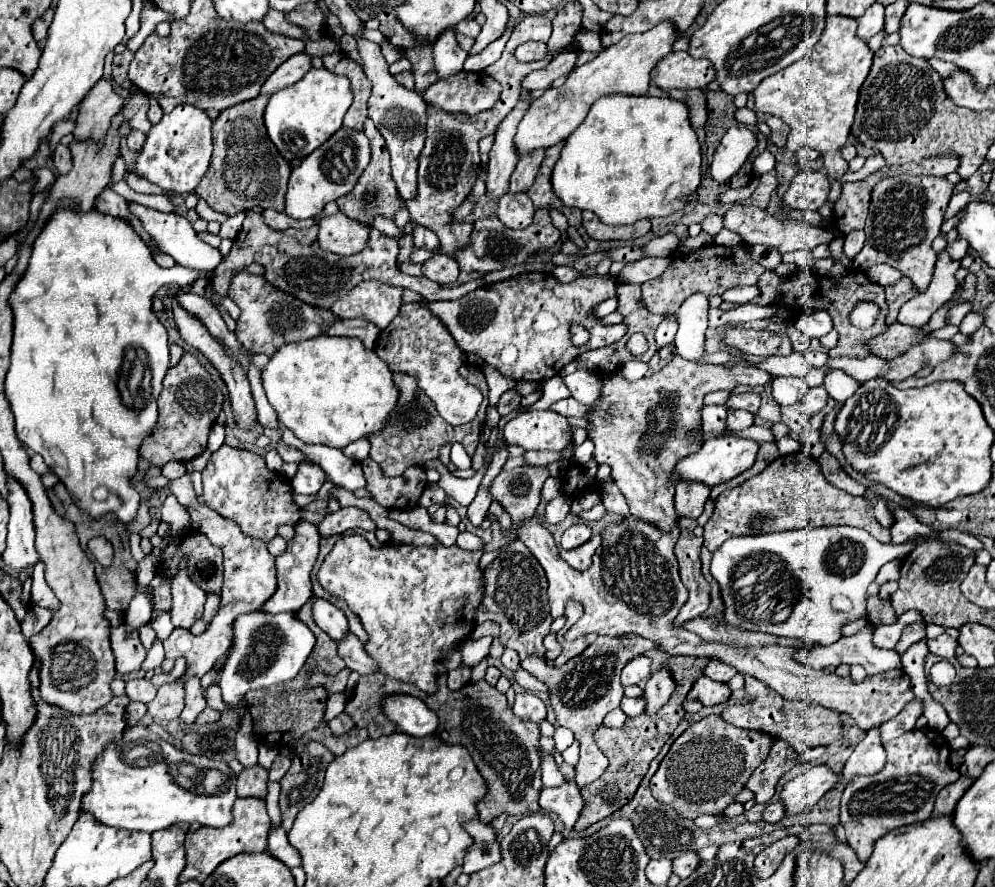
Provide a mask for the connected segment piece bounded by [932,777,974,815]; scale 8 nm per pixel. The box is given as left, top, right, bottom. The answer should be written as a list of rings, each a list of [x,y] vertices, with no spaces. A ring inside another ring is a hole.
[[[960,777],[958,781],[946,785],[940,793],[938,793],[938,799],[936,799],[936,807],[934,807],[934,813],[932,815],[944,815],[944,813],[952,813],[958,799],[966,793],[966,789],[974,783],[974,779],[970,777]]]

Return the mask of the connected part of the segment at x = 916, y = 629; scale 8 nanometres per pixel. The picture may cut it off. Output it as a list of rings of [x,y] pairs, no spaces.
[[[912,623],[912,625],[906,625],[902,629],[902,641],[896,645],[894,651],[898,653],[904,653],[912,643],[920,641],[920,639],[926,639],[926,633],[924,633],[924,625],[918,625],[918,623]]]

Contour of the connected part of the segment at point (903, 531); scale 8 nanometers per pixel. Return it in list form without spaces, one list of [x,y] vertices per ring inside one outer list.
[[[886,503],[888,507],[894,507],[894,515],[896,515],[896,521],[894,521],[894,525],[890,527],[890,531],[892,531],[892,543],[904,543],[904,541],[908,541],[910,537],[914,537],[914,535],[936,535],[936,531],[934,529],[930,529],[930,527],[926,527],[926,525],[922,525],[912,513],[908,513],[904,507],[898,507],[898,505],[894,505],[894,503]]]

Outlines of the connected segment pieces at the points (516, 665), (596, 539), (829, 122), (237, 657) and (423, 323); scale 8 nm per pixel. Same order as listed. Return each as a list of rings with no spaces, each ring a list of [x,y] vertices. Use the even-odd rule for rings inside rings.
[[[506,649],[506,651],[504,651],[504,655],[502,655],[502,665],[504,665],[506,669],[512,669],[512,671],[522,669],[518,653],[516,653],[516,651],[512,651],[512,649]]]
[[[594,535],[590,541],[586,541],[584,545],[576,547],[576,549],[570,549],[570,551],[562,549],[562,551],[560,551],[560,557],[562,557],[568,565],[572,565],[574,569],[588,569],[590,563],[592,563],[592,555],[596,553],[596,549],[598,549],[600,545],[602,545],[602,537],[600,537],[600,535]]]
[[[828,17],[820,43],[808,57],[792,63],[780,73],[774,73],[754,89],[756,109],[760,113],[780,117],[790,127],[786,149],[794,153],[808,145],[820,151],[832,181],[838,181],[838,177],[848,171],[848,163],[842,159],[840,149],[846,145],[850,135],[860,85],[866,81],[874,57],[868,43],[856,37],[856,25],[858,19],[854,17]]]
[[[252,611],[244,613],[234,621],[234,641],[228,653],[228,661],[222,667],[220,675],[220,689],[222,699],[226,703],[226,709],[222,711],[222,723],[228,729],[238,731],[238,709],[236,705],[244,699],[244,695],[252,689],[266,689],[272,685],[284,685],[290,679],[298,675],[302,665],[306,663],[308,655],[312,653],[316,645],[316,635],[308,625],[304,625],[296,613],[264,613],[264,611]],[[264,653],[264,655],[256,655]]]
[[[404,303],[396,319],[380,333],[374,351],[394,373],[404,371],[414,375],[420,389],[436,403],[438,413],[450,425],[464,425],[474,419],[482,403],[482,393],[474,385],[468,385],[458,373],[458,367],[466,361],[466,353],[456,345],[448,329],[422,303]]]

